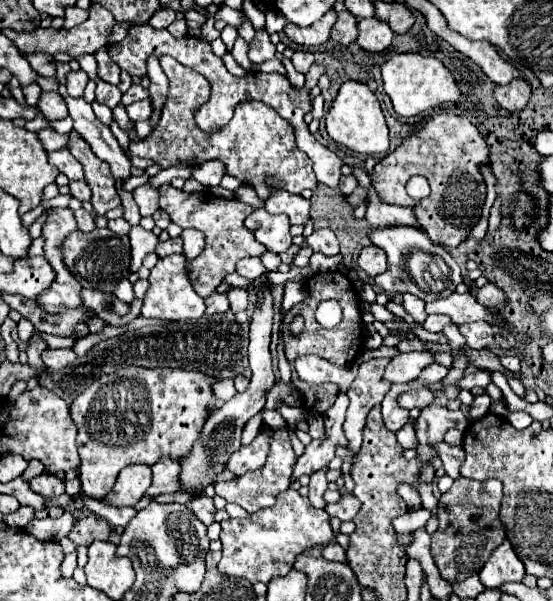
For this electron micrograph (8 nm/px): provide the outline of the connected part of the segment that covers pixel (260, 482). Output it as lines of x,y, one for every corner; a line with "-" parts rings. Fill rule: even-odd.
276,429
274,431
274,439
270,443
270,453
268,453
268,459
266,459
266,465
258,471
252,471
252,473
246,473
244,477
238,477
238,479
232,479
232,481
224,481
224,483
218,483
214,489
216,489
216,495
224,497
228,503
236,503
240,505
244,511
248,513
256,513
264,507
272,507
272,503
276,503
276,495
286,491
290,487
290,475
292,475
292,465
296,463
296,455
292,451
292,445
290,445
290,437
288,437
288,431
286,429

